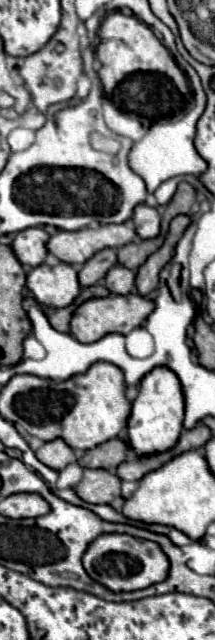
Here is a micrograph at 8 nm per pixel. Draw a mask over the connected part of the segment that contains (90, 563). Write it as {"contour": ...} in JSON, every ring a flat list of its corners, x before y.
{"contour":[[102,534,88,544,82,556,82,566,88,576,112,592,134,592,166,580,170,562,156,542,140,540,128,534]]}

